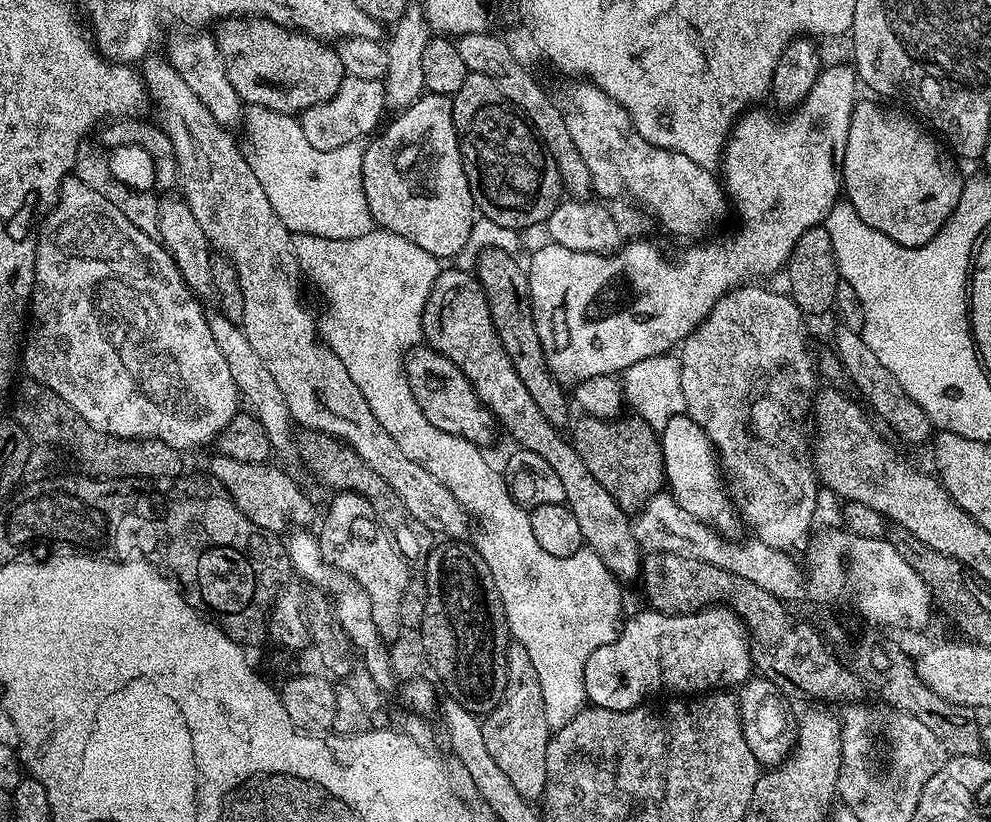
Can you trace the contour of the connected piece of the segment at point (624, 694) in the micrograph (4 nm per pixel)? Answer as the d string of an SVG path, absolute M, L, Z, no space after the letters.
M713 606L685 616L643 611L623 621L614 642L588 655L584 694L589 705L630 710L655 697L652 696L655 692L707 694L713 690L732 690L753 675L748 629L731 607Z

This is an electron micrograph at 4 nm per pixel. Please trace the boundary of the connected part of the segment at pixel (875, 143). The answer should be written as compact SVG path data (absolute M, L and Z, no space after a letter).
M861 99L850 118L850 134L846 138L842 192L848 203L858 210L858 218L874 230L886 234L894 242L907 248L920 248L930 242L942 230L942 226L954 214L958 198L964 189L965 177L956 169L957 161L943 147L936 145L935 135L927 136L911 115L891 112L875 99Z

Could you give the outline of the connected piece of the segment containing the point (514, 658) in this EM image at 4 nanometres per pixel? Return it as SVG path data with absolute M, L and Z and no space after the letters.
M512 642L506 650L506 690L502 694L502 702L493 712L483 717L480 725L482 738L486 738L486 750L490 750L490 758L498 762L498 770L510 778L514 790L522 794L529 802L536 802L544 795L546 786L546 750L550 739L550 729L546 722L546 702L542 698L542 682L538 682L538 673L534 670L534 662L530 662L530 654L526 646Z

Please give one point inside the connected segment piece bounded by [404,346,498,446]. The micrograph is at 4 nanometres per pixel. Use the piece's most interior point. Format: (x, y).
(443, 393)

